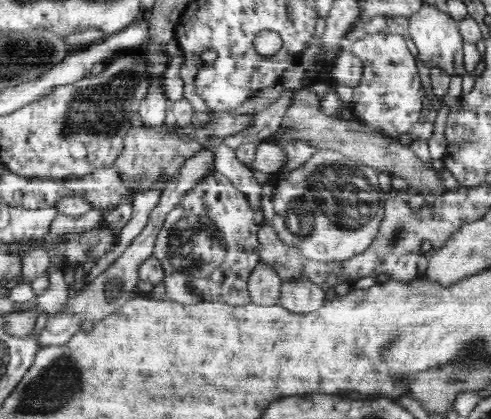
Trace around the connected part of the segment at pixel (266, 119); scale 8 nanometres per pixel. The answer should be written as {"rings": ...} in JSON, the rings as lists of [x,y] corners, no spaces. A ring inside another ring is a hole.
{"rings":[[[286,89],[276,103],[255,116],[255,122],[252,126],[244,128],[239,134],[226,137],[223,142],[225,142],[229,148],[236,150],[238,146],[242,144],[260,144],[269,141],[273,135],[277,134],[276,132],[278,132],[278,128],[280,128],[280,123],[282,123],[285,113],[292,104],[294,100],[293,96],[296,92],[298,92],[298,90],[291,91]]]}

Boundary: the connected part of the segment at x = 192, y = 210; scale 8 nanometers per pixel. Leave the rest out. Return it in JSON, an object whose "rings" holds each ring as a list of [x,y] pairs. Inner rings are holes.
{"rings":[[[218,171],[210,173],[189,190],[165,219],[153,254],[164,271],[168,300],[192,305],[203,300],[232,306],[252,302],[248,279],[259,262],[259,240],[255,210],[246,193]]]}

